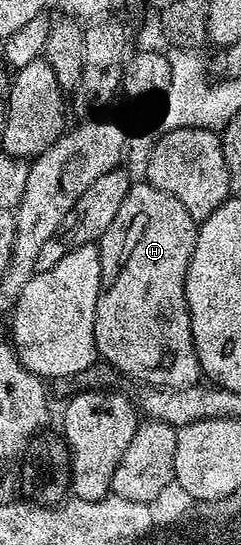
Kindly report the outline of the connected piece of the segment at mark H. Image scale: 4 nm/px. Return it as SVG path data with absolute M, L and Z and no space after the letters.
M146 181L132 182L129 193L117 209L117 217L113 217L113 225L105 229L105 233L98 241L99 256L101 257L101 285L99 286L99 296L97 297L97 313L95 314L95 349L100 356L103 355L108 359L106 362L112 368L116 367L123 375L128 375L131 379L140 379L141 382L147 383L148 388L162 387L164 389L174 389L176 387L193 387L200 382L201 372L199 369L199 358L193 345L193 333L191 332L191 318L189 317L189 305L185 297L185 277L187 276L187 266L193 257L195 248L195 232L197 224L193 217L189 217L189 209L177 201L169 193L157 189L153 184Z

